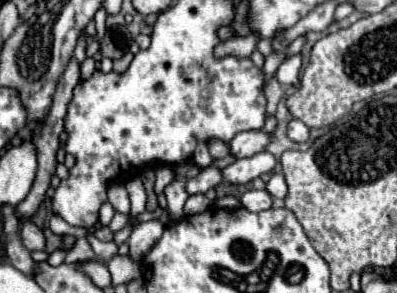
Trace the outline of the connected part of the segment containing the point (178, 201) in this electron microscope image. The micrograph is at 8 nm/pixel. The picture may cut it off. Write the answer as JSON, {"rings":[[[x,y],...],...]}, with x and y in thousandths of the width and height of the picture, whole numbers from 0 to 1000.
{"rings":[[[438,614],[413,642],[413,669],[423,683],[423,724],[453,751],[463,744],[463,689],[474,676],[474,655],[463,648],[463,614]]]}

